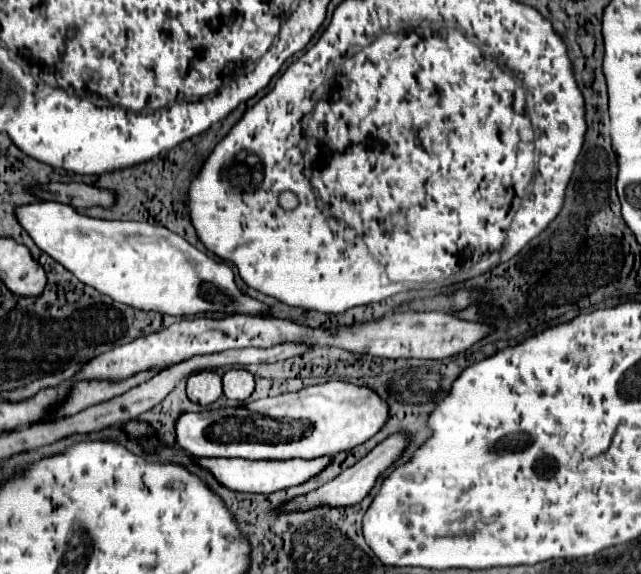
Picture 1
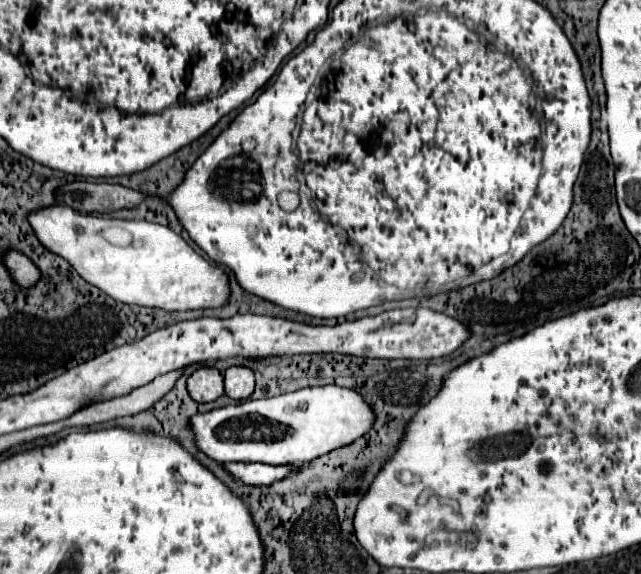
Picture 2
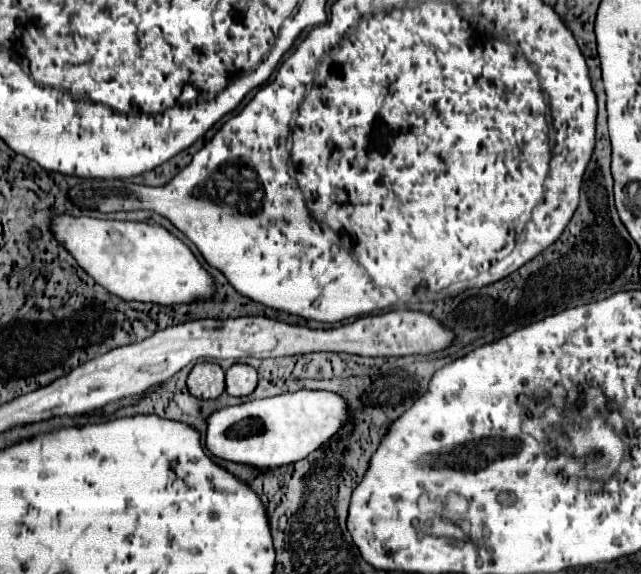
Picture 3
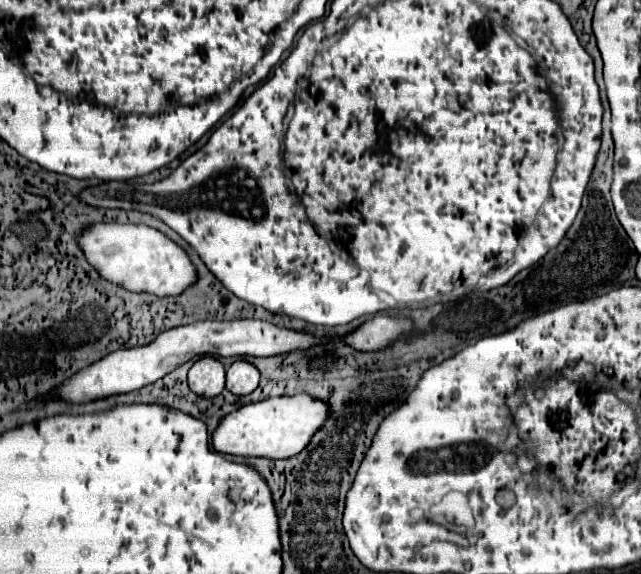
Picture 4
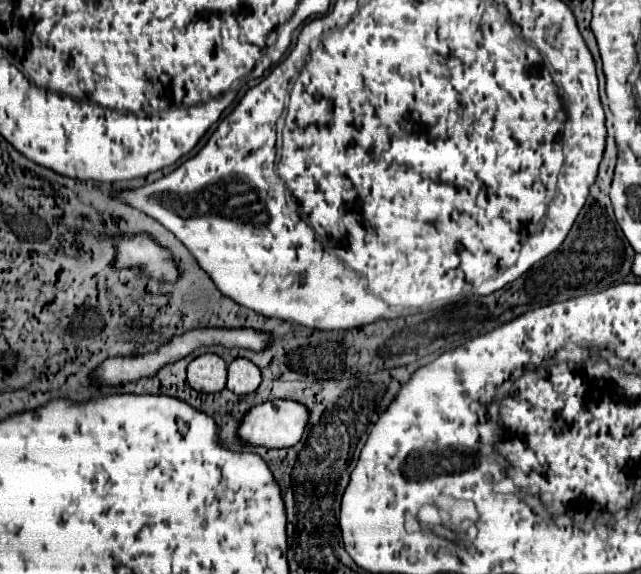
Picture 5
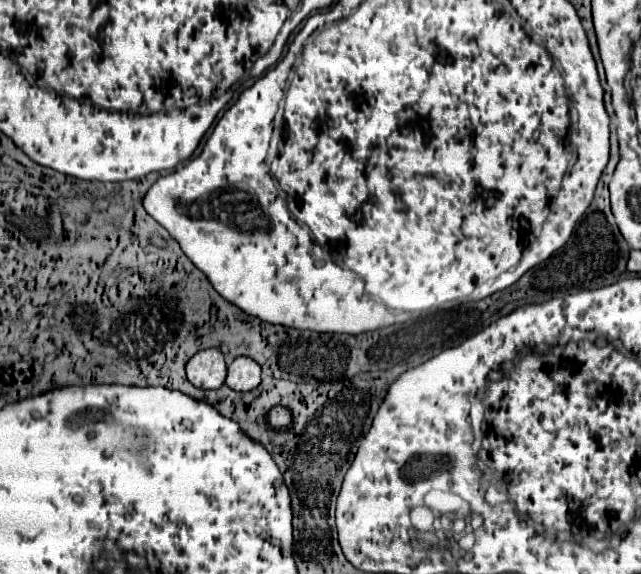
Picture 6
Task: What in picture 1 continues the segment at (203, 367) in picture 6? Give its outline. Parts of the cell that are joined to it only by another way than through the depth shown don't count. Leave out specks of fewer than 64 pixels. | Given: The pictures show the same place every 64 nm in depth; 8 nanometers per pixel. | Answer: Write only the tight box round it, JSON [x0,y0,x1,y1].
[188,370,222,406]

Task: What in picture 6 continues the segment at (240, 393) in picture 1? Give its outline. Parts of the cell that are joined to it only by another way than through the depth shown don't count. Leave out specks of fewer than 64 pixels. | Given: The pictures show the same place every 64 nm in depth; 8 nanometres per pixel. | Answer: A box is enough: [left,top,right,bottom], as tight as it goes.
[226,358,260,392]

